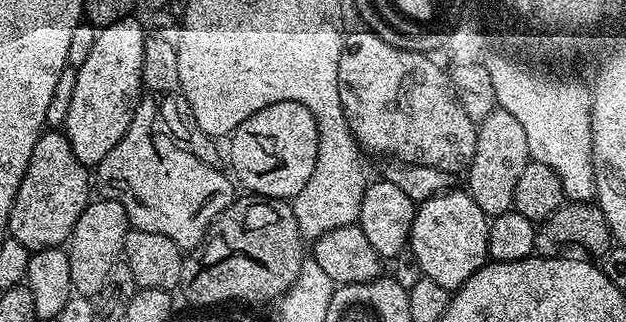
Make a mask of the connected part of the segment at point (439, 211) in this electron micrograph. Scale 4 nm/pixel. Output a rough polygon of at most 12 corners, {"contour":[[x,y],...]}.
{"contour":[[467,190],[415,210],[409,251],[449,290],[489,260],[489,217]]}

